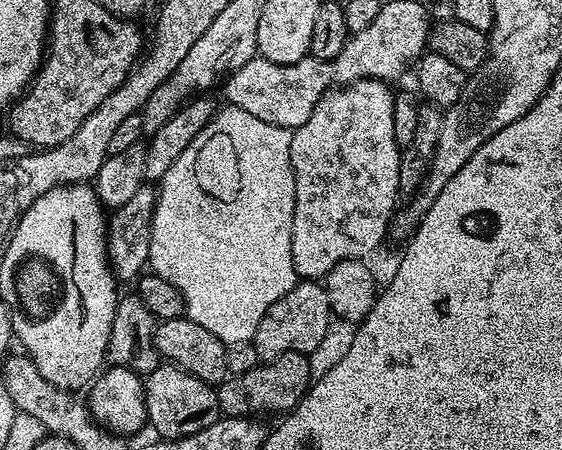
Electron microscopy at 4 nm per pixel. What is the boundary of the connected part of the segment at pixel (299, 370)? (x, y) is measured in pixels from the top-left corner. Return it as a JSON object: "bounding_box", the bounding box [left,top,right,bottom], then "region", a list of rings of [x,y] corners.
{"bounding_box":[216,353,313,419],"region":[[[282,353],[282,357],[261,362],[259,367],[250,369],[241,375],[232,375],[216,387],[216,396],[220,402],[221,412],[234,419],[261,417],[267,411],[287,413],[296,406],[306,394],[313,382],[312,367],[309,356],[302,353]]]}

